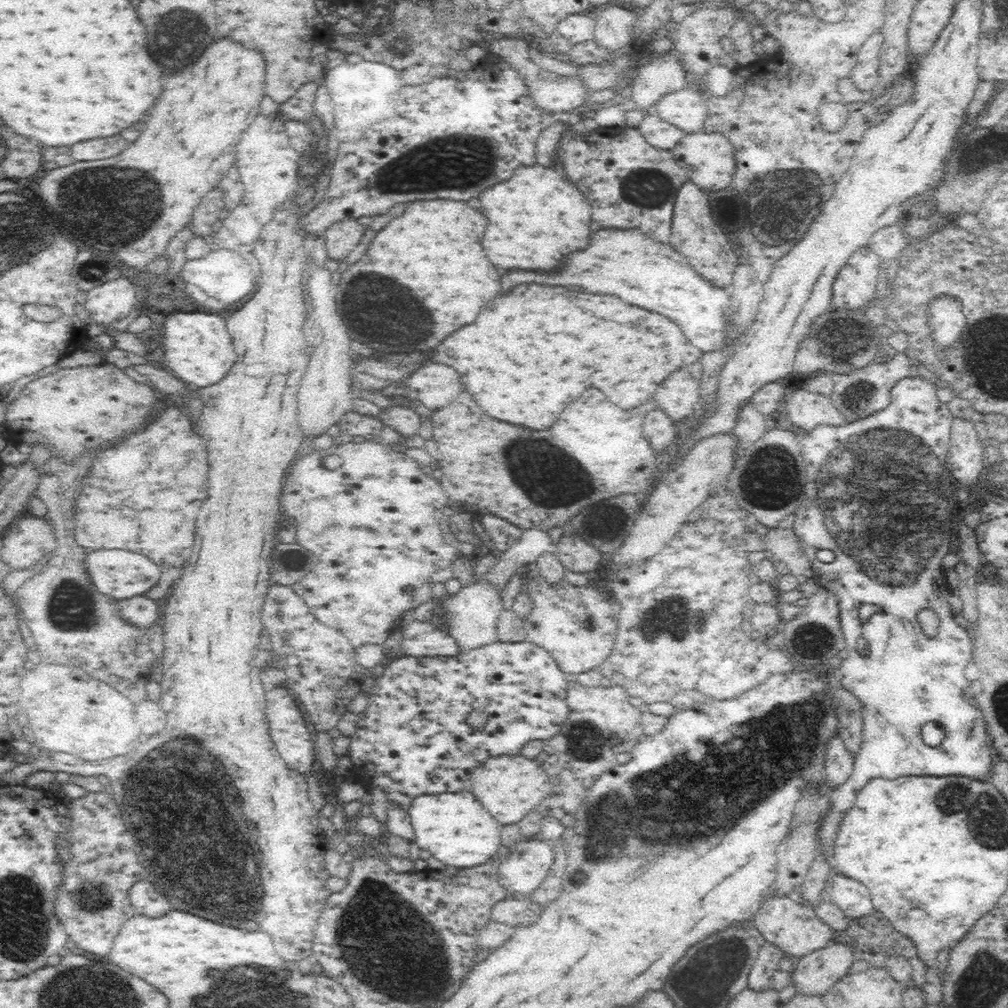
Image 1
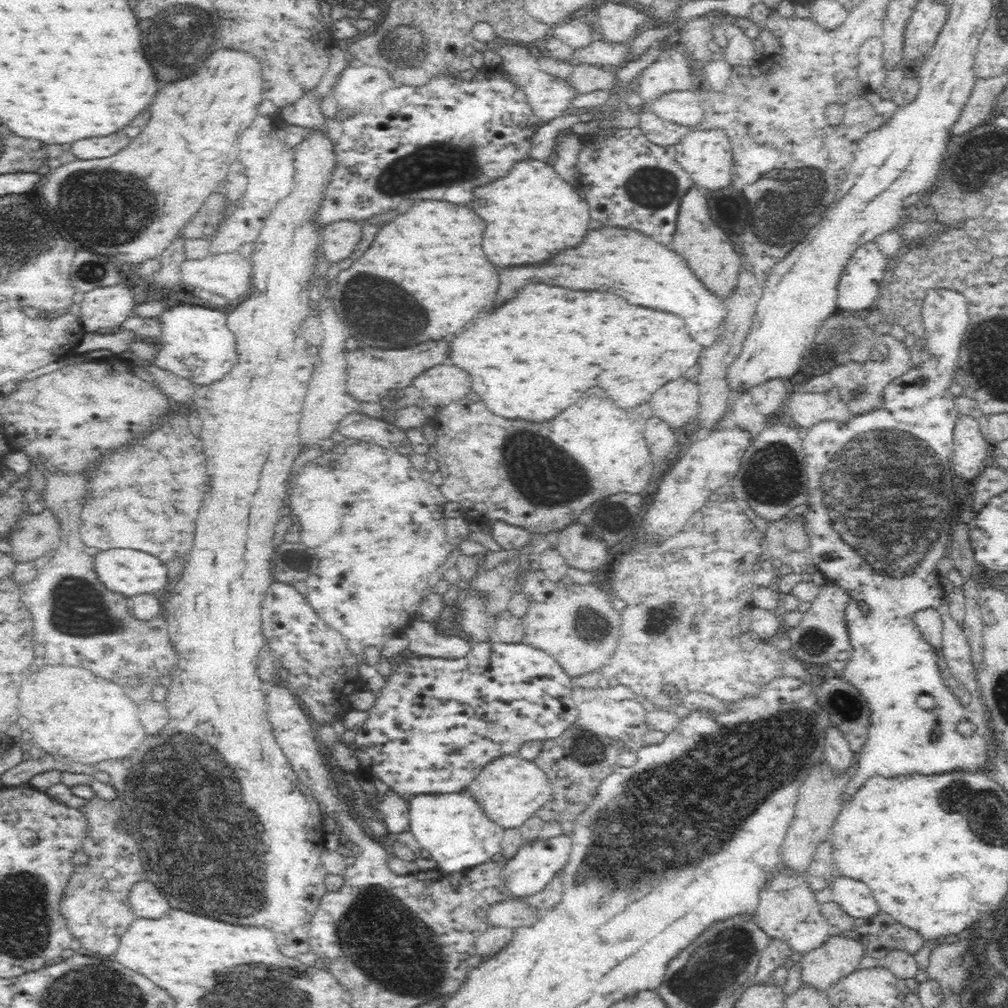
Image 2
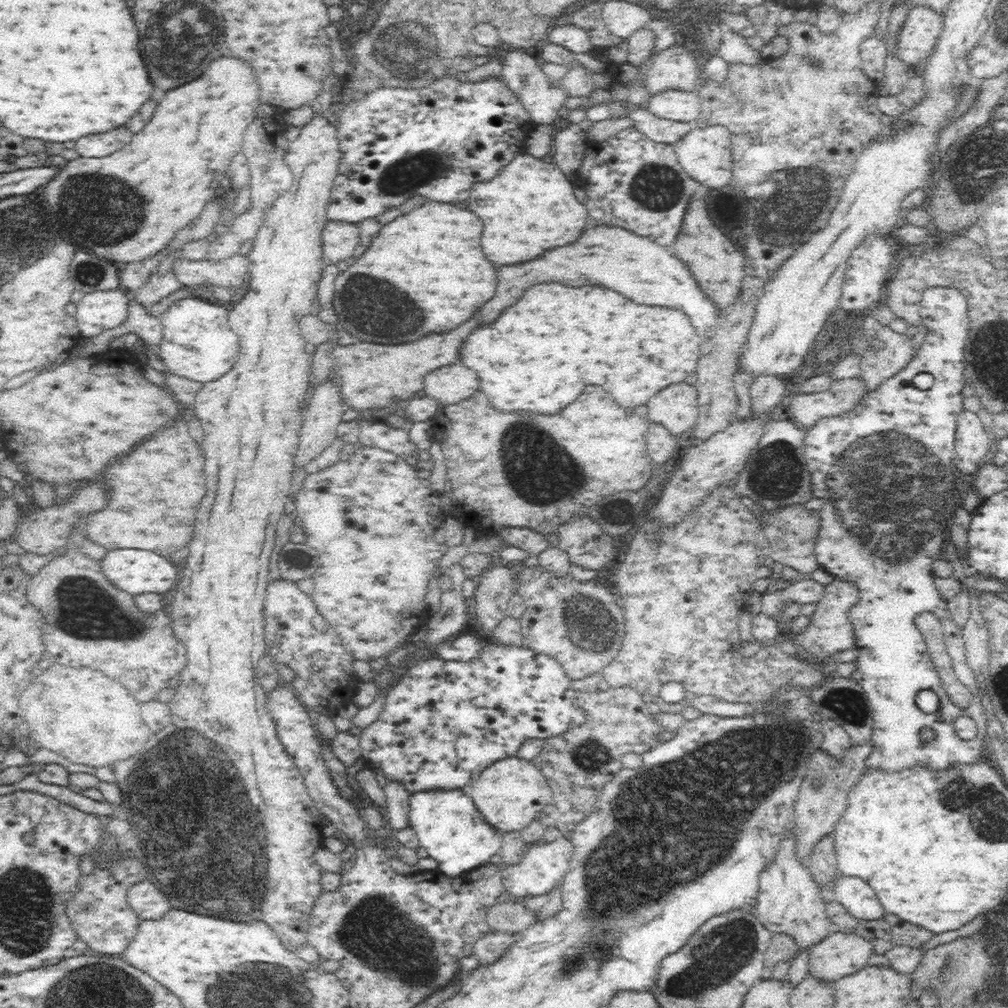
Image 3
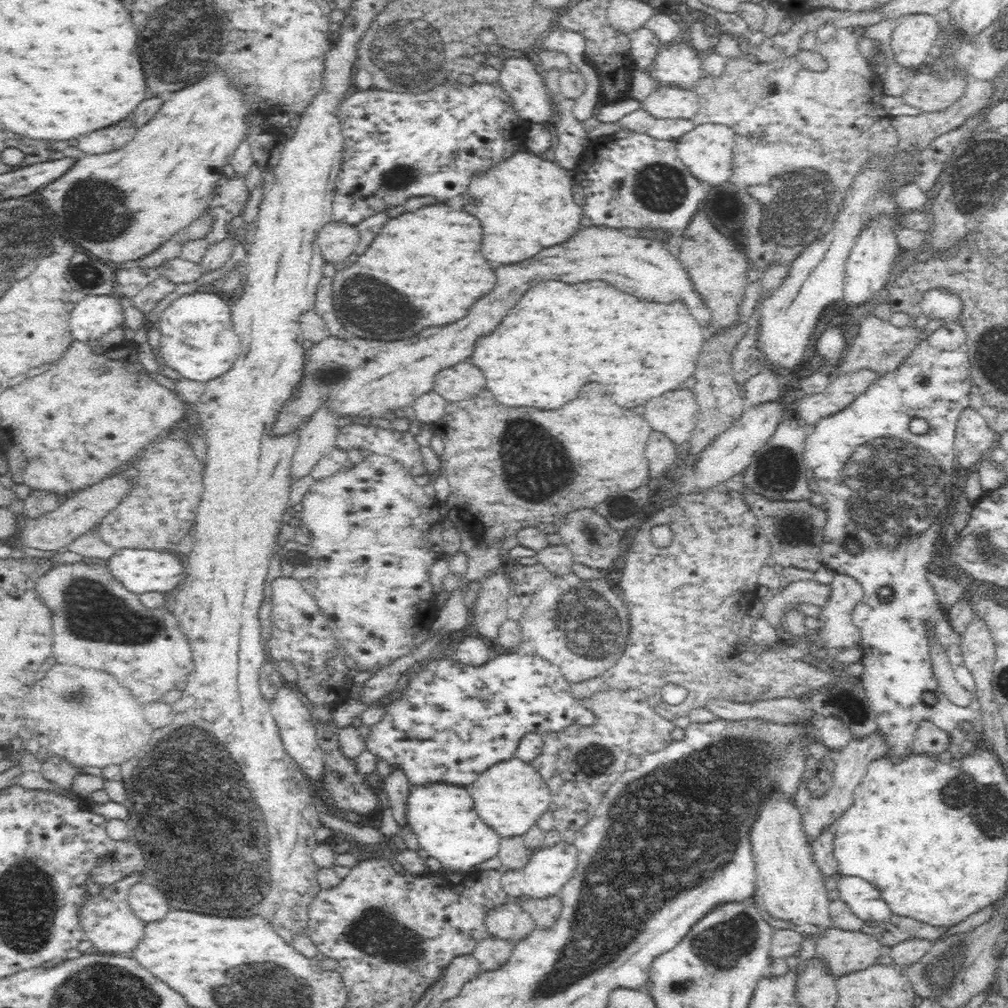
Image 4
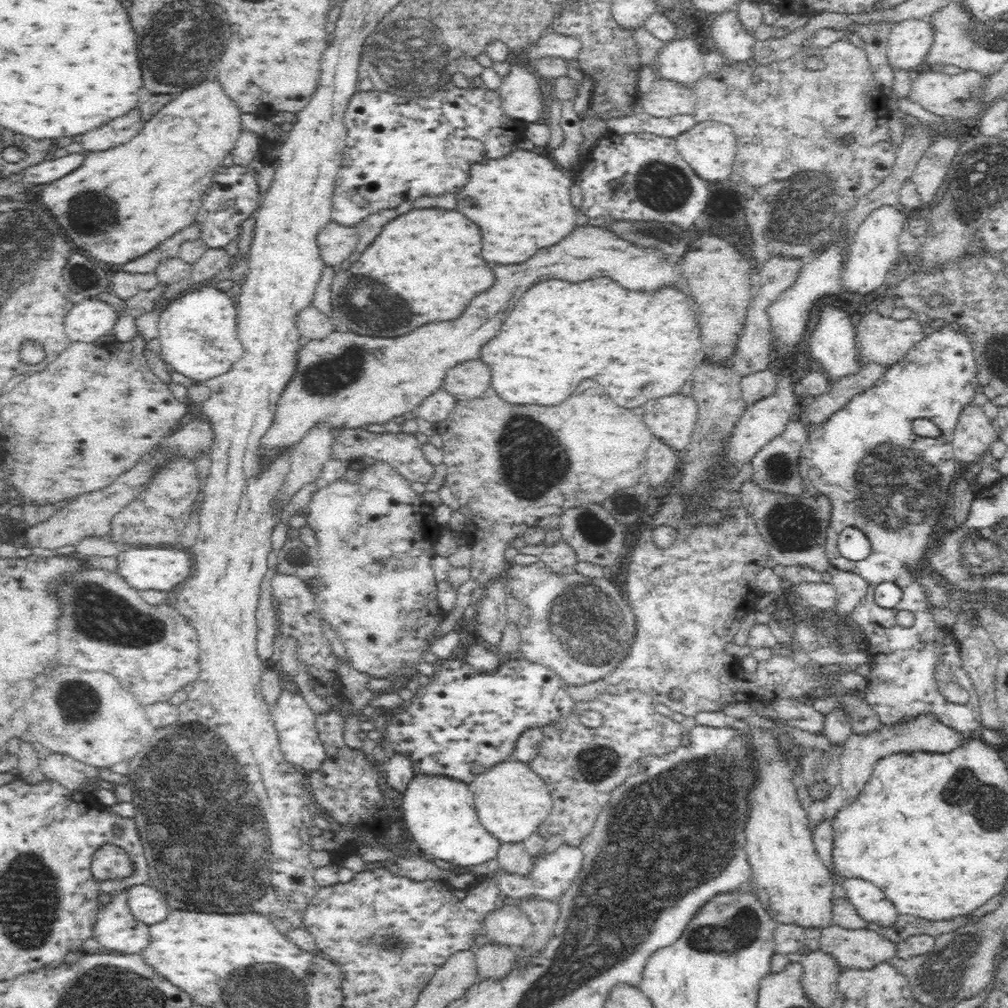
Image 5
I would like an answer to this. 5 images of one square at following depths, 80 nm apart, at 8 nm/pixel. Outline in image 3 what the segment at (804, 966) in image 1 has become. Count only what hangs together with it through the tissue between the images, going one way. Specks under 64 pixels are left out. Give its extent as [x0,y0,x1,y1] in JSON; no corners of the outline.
[808,932,874,983]

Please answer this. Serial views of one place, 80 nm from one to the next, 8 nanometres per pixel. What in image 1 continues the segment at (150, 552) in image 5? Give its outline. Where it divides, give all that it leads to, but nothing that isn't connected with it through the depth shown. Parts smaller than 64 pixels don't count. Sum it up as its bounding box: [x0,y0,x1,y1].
[84,550,160,600]

